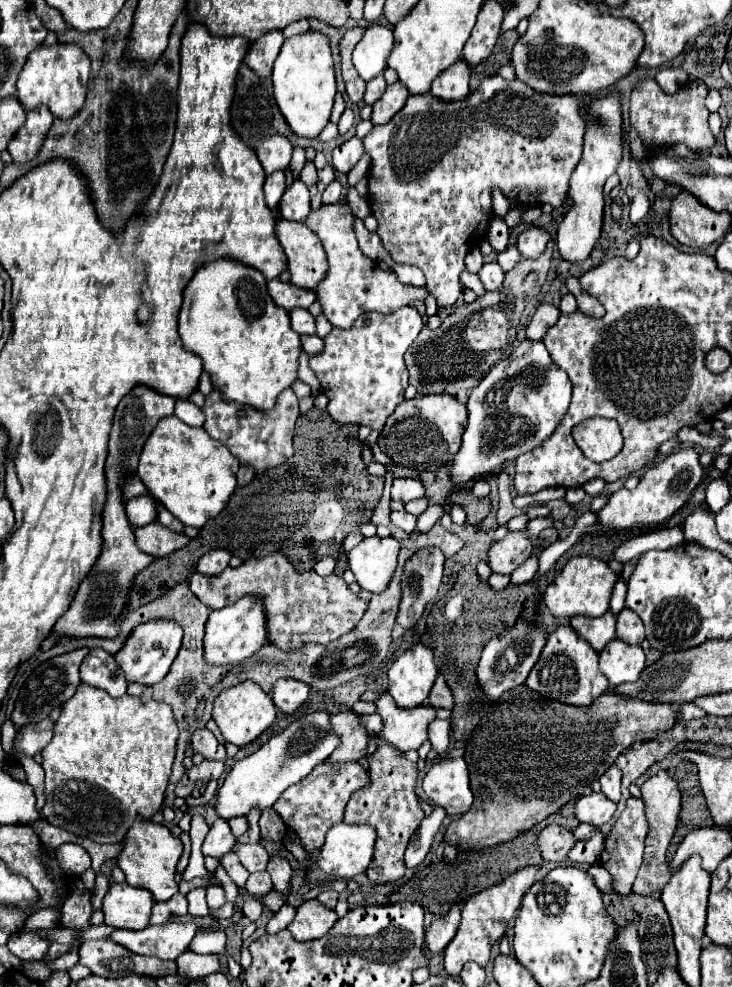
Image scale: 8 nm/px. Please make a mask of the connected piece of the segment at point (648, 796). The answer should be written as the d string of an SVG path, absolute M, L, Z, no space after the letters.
M659 770L655 776L651 776L641 786L641 798L645 802L649 834L645 838L645 856L643 856L643 864L639 868L637 880L633 884L633 892L643 894L643 896L659 898L663 886L671 878L671 868L665 862L665 852L667 852L667 846L669 846L669 842L673 838L673 832L677 828L677 818L679 818L679 810L681 810L681 794L679 794L679 786L677 786L675 778L667 770Z

